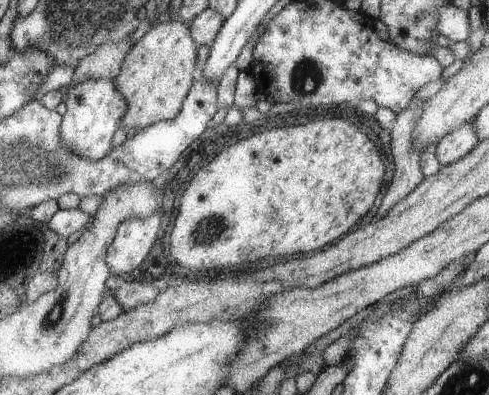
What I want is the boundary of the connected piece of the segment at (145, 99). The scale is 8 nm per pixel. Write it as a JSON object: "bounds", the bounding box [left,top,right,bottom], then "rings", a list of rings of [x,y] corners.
{"bounds":[114,20,197,131],"rings":[[[174,20],[155,22],[128,51],[120,74],[114,80],[119,95],[123,95],[125,103],[128,103],[122,122],[125,128],[130,129],[128,131],[141,131],[158,121],[177,117],[192,89],[195,53],[197,42],[192,38],[188,24]]]}

